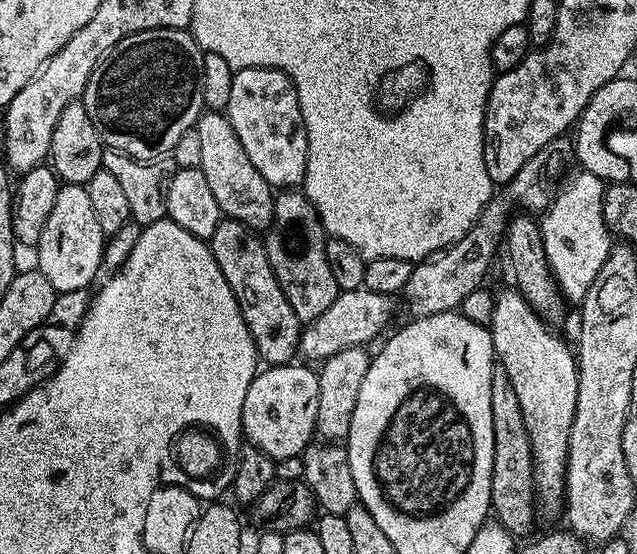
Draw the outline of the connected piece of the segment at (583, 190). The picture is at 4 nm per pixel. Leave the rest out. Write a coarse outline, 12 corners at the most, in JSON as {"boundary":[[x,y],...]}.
{"boundary":[[583,170],[538,220],[568,302],[583,299],[614,245],[605,181]]}

